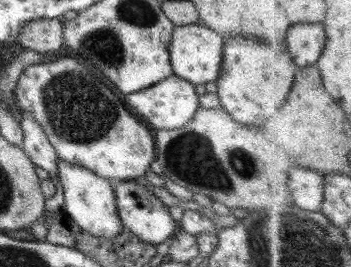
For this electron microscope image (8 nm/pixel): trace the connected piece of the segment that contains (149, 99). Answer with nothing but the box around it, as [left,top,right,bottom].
[124,74,199,132]

